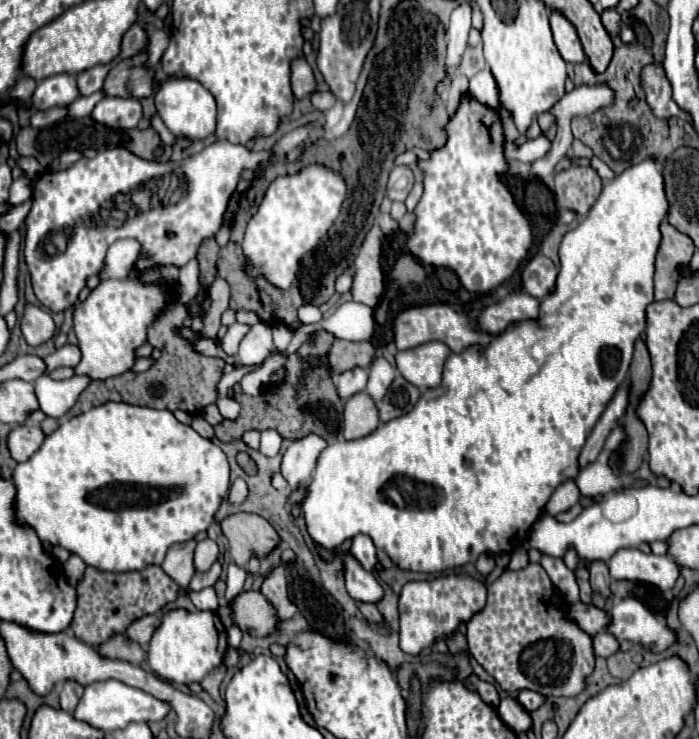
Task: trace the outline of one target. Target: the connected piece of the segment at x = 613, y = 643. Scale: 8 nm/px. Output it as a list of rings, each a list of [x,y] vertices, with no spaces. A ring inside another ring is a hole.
[[[600,631],[598,635],[594,635],[594,651],[596,651],[596,655],[600,655],[600,657],[610,657],[610,655],[614,655],[618,649],[620,649],[620,643],[618,643],[618,639],[616,639],[612,633]]]

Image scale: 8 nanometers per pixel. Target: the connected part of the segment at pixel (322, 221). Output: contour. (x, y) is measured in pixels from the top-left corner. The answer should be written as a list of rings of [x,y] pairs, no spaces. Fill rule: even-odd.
[[[306,165],[294,175],[276,177],[258,207],[258,211],[250,217],[244,239],[244,271],[256,279],[264,277],[270,285],[286,291],[290,289],[296,273],[300,269],[300,261],[306,253],[318,245],[318,241],[328,233],[332,223],[336,221],[342,201],[346,195],[346,181],[340,171],[330,169],[326,165]]]

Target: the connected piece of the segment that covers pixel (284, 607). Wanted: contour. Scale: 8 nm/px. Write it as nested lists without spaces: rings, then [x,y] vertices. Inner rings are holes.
[[[276,567],[276,569],[266,577],[266,581],[264,581],[264,585],[262,585],[262,595],[276,607],[280,621],[286,621],[286,619],[294,617],[296,611],[298,611],[296,605],[290,603],[286,587],[288,587],[288,583],[286,583],[284,569],[282,569],[282,567]]]

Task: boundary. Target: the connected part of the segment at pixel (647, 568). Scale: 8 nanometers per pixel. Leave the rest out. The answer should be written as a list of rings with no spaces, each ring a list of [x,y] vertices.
[[[620,549],[610,559],[608,567],[614,579],[650,583],[662,591],[672,589],[680,575],[678,565],[670,557],[642,553],[640,549]]]

